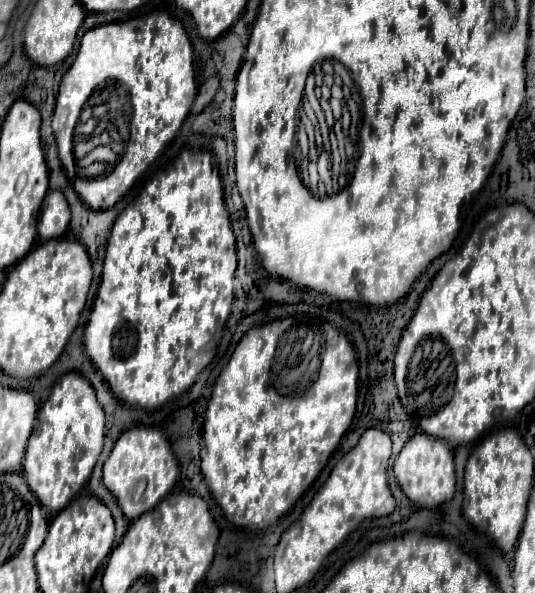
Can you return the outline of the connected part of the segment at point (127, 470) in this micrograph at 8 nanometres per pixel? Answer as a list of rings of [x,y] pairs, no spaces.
[[[132,426],[124,430],[104,462],[104,484],[118,498],[124,516],[130,520],[152,510],[170,492],[178,474],[180,464],[172,452],[170,438],[152,426]]]

